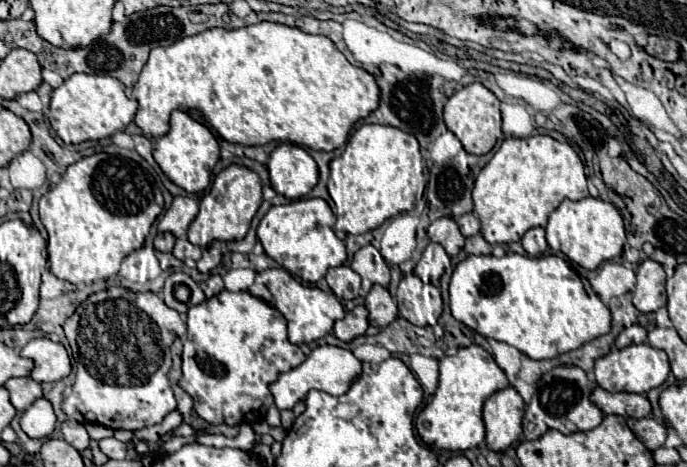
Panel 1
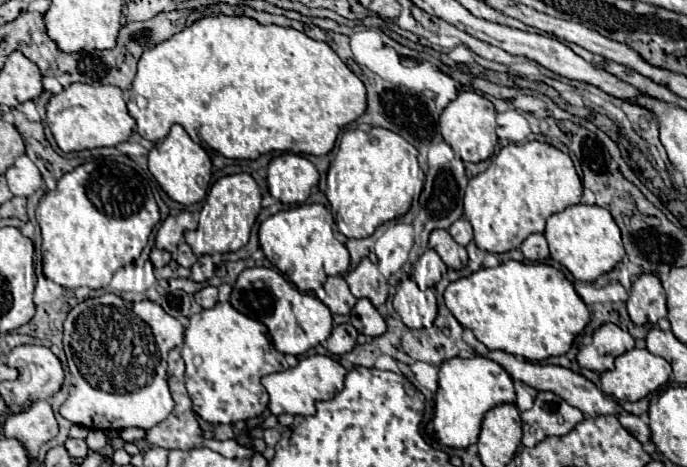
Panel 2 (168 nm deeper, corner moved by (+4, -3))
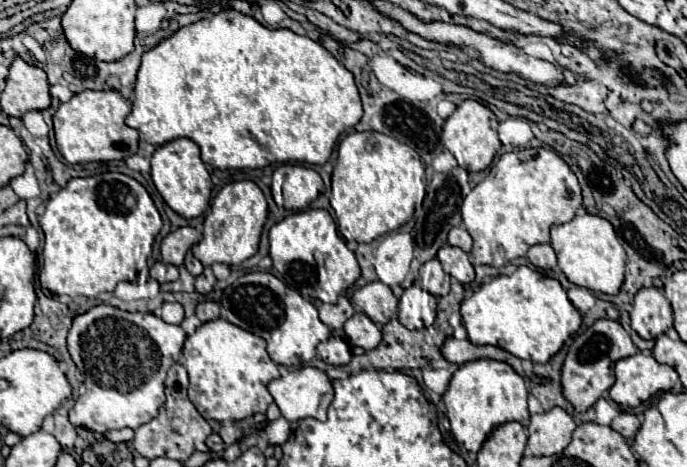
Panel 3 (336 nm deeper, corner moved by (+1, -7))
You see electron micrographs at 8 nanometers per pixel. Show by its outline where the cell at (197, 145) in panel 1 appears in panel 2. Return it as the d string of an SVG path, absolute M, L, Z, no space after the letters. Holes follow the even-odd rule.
M173 126L167 138L153 146L149 152L149 170L159 186L167 192L167 196L183 206L201 202L211 182L211 158L197 142L189 138L183 126Z

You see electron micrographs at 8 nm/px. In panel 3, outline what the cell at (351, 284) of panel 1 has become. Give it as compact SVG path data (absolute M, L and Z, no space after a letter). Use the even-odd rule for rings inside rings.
M344 294L338 296L338 302L336 304L322 303L318 309L320 320L326 326L330 326L332 330L340 330L344 326L344 322L348 318L352 318L354 312L356 310L354 310L352 302Z

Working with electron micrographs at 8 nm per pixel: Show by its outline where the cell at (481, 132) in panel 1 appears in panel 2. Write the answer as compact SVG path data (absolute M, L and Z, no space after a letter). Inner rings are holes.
M461 92L449 106L443 110L439 118L439 131L443 140L453 148L453 152L463 162L481 162L487 160L497 146L497 134L495 134L495 108L493 104L477 94L477 92Z

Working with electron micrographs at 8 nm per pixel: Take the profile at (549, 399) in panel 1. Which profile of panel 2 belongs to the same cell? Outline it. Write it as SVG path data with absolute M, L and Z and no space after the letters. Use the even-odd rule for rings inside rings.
M539 392L531 410L521 412L523 422L523 446L533 448L547 436L563 436L577 422L583 420L583 412L567 404L553 392Z

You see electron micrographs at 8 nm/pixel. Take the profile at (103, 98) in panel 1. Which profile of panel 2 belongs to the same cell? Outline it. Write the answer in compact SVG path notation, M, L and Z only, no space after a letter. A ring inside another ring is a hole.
M73 84L61 94L55 94L47 104L47 122L63 152L117 146L129 140L135 130L135 122L127 112L121 88L103 84Z

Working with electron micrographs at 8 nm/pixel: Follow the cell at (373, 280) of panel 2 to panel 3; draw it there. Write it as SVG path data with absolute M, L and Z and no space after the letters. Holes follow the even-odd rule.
M380 280L368 282L366 286L358 288L352 296L352 302L380 326L384 326L390 320L398 306L398 300L392 294L392 290L384 286Z

